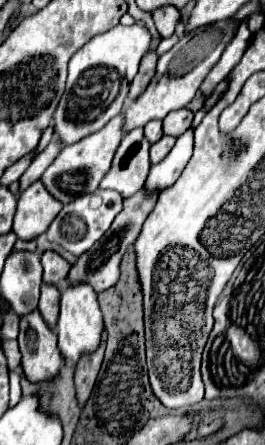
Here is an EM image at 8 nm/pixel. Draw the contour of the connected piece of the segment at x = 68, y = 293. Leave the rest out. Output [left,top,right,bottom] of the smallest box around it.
[58,280,104,362]

